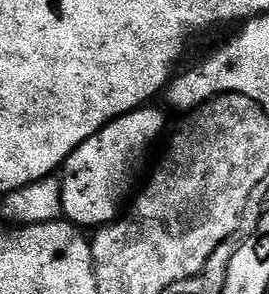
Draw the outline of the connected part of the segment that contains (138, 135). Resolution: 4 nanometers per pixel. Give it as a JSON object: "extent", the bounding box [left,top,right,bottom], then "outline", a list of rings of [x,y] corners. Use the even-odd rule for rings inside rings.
{"extent":[60,104,167,228],"outline":[[[147,104],[112,120],[66,158],[60,167],[65,221],[79,228],[97,228],[107,226],[123,213],[130,189],[142,170],[142,158],[148,157],[158,137],[167,133],[166,118],[156,107]]]}

